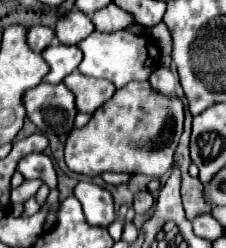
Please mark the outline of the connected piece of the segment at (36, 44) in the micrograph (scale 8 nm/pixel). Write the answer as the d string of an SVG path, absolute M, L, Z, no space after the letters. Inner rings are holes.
M32 26L28 32L28 44L34 52L44 52L44 48L48 48L54 42L54 38L54 28L48 26Z

